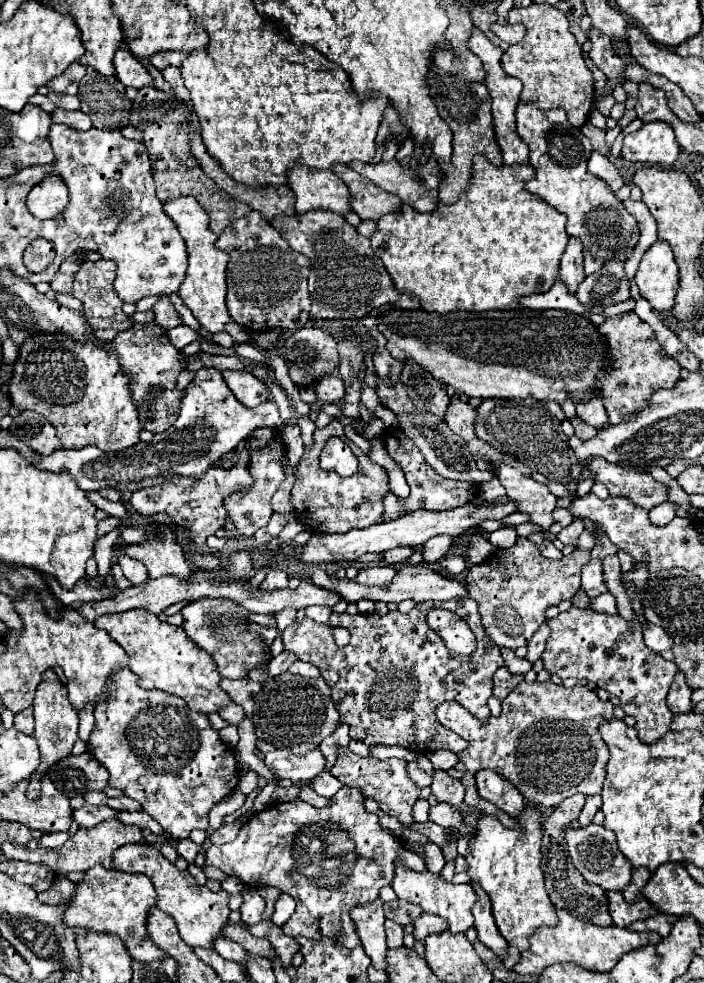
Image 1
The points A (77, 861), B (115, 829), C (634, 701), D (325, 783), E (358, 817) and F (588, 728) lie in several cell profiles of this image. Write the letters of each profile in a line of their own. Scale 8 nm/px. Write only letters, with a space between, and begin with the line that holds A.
A B
C
D
E
F

